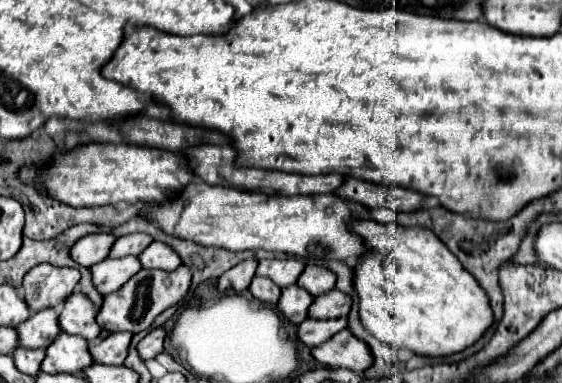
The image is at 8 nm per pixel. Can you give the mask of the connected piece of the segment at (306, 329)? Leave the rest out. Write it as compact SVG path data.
M308 318L298 326L298 340L304 342L308 348L324 344L328 338L332 338L336 332L346 328L346 318L336 318L336 320L314 320Z

